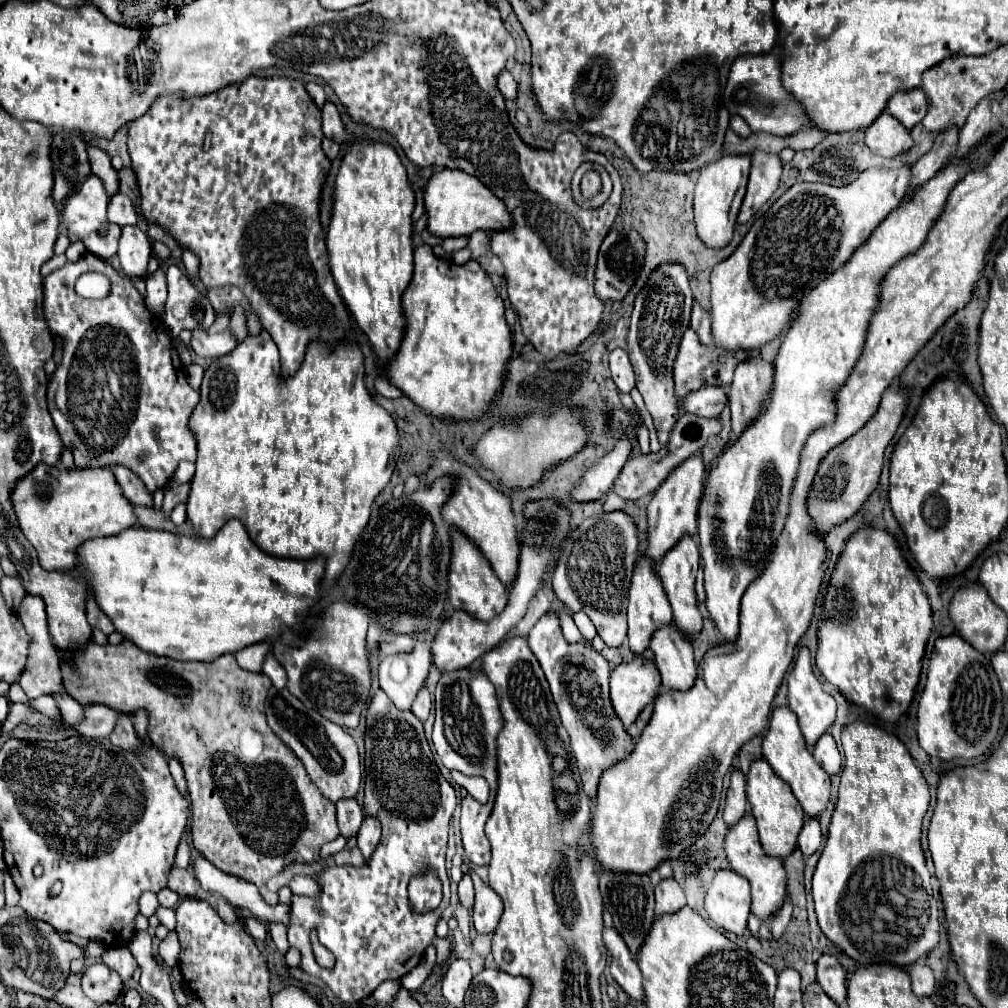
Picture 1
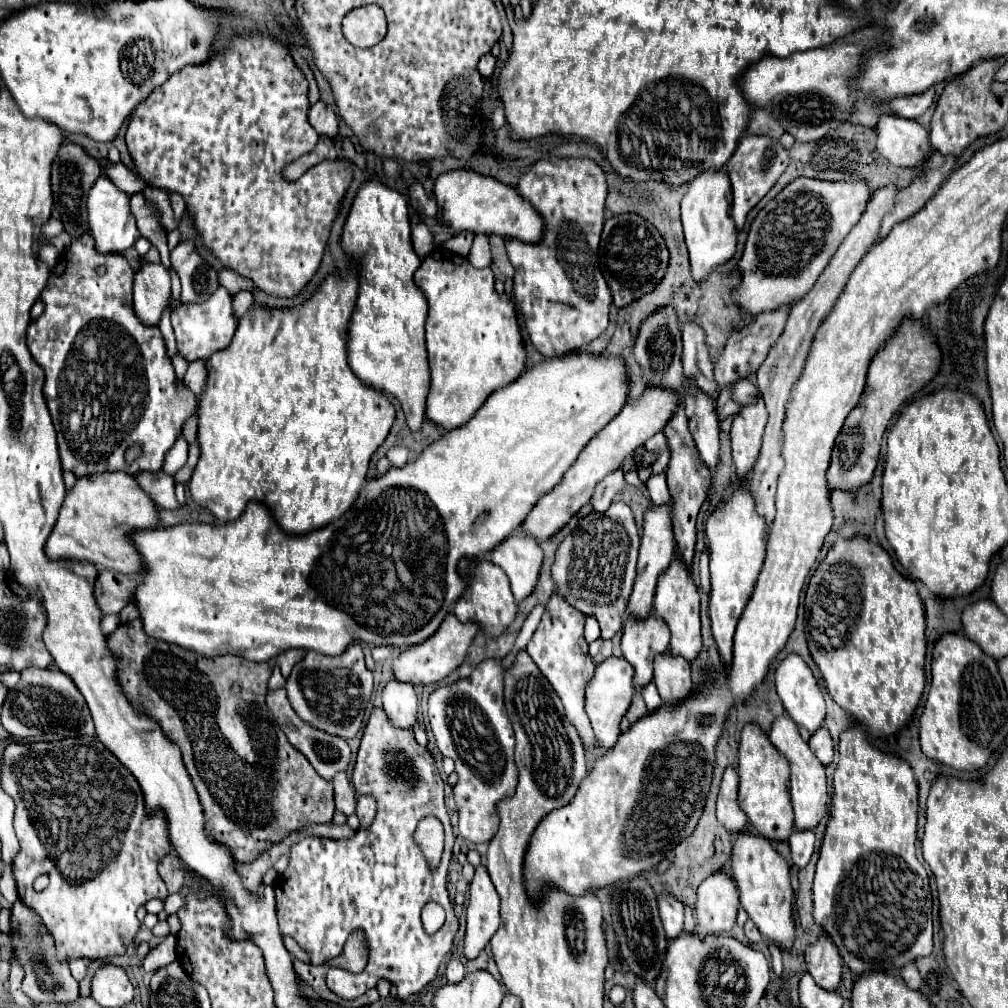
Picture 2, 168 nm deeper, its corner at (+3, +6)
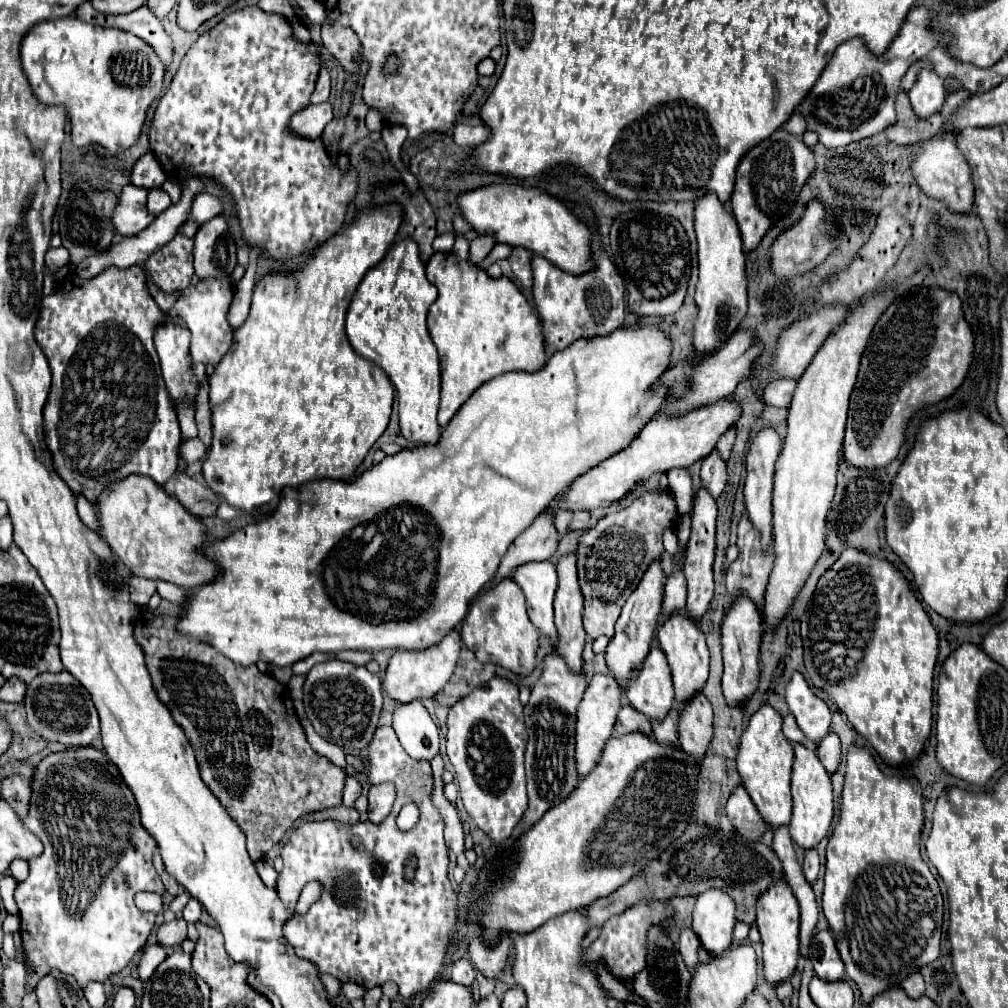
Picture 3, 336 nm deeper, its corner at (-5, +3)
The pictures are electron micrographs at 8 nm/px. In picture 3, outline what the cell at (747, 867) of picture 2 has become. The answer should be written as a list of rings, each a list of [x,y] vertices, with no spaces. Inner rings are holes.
[[[786,882],[774,884],[768,892],[764,892],[758,900],[758,920],[756,926],[762,936],[762,970],[764,980],[768,984],[780,984],[788,980],[798,964],[800,952],[798,952],[798,926],[800,926],[800,914],[796,898]]]

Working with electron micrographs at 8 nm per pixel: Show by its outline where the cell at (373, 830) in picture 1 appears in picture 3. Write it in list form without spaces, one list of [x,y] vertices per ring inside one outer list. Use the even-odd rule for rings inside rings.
[[[390,782],[372,786],[370,792],[368,792],[368,816],[370,816],[370,822],[380,824],[390,814],[394,798],[396,798],[396,790],[394,790],[394,786]]]

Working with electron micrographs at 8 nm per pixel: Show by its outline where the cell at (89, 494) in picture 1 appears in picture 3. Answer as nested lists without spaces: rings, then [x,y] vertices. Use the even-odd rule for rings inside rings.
[[[132,474],[114,482],[102,492],[96,512],[102,528],[100,534],[136,576],[172,582],[186,590],[216,580],[216,564],[200,556],[200,548],[206,546],[208,528],[152,478]]]

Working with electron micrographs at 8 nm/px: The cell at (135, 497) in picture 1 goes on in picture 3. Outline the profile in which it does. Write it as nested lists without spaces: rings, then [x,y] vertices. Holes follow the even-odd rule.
[[[176,474],[164,484],[164,490],[178,498],[180,504],[198,518],[216,516],[216,510],[222,502],[222,498],[214,494],[206,484],[190,478],[188,474]]]

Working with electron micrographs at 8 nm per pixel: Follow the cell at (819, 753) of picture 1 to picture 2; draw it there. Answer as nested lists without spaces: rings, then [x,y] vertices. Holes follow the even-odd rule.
[[[818,729],[818,731],[810,737],[808,743],[810,743],[812,753],[820,759],[822,765],[832,763],[832,757],[834,757],[834,743],[832,743],[832,737],[830,737],[828,729]]]

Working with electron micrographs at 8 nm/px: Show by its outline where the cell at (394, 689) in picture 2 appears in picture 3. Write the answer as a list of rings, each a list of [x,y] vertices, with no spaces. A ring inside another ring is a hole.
[[[420,700],[398,704],[392,724],[402,748],[414,760],[430,762],[438,754],[438,728]]]

